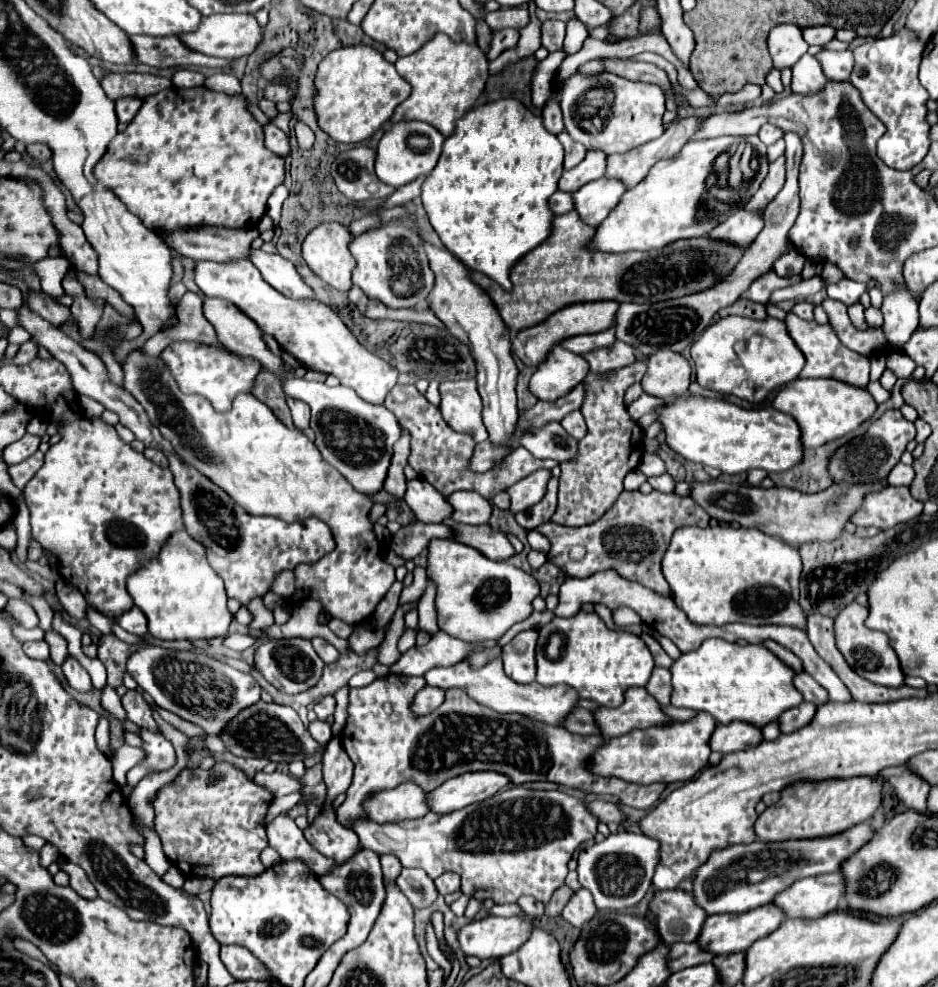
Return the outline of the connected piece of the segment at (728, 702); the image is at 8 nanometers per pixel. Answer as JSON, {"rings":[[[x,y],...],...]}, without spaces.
{"rings":[[[708,638],[698,650],[682,654],[672,664],[670,672],[674,688],[672,706],[708,712],[720,724],[742,720],[762,728],[776,722],[784,710],[796,708],[804,700],[794,686],[796,672],[764,646],[740,646],[718,638]]]}

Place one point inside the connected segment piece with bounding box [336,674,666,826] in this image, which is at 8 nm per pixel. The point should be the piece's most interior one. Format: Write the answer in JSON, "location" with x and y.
{"location":[389,744]}

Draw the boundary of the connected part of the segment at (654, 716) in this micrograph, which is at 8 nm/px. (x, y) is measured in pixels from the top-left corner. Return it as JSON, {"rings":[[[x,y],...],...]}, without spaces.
{"rings":[[[630,688],[626,690],[626,702],[618,708],[600,708],[598,712],[598,724],[602,726],[602,734],[606,738],[628,734],[636,728],[648,728],[648,726],[664,726],[672,724],[674,720],[664,714],[656,698],[646,688]]]}

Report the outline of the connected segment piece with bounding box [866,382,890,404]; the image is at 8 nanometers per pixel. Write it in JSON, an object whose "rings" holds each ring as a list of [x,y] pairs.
{"rings":[[[870,382],[866,388],[870,388],[870,394],[874,396],[874,400],[878,400],[878,404],[882,404],[882,402],[886,402],[890,398],[890,392],[884,390],[880,382]]]}

